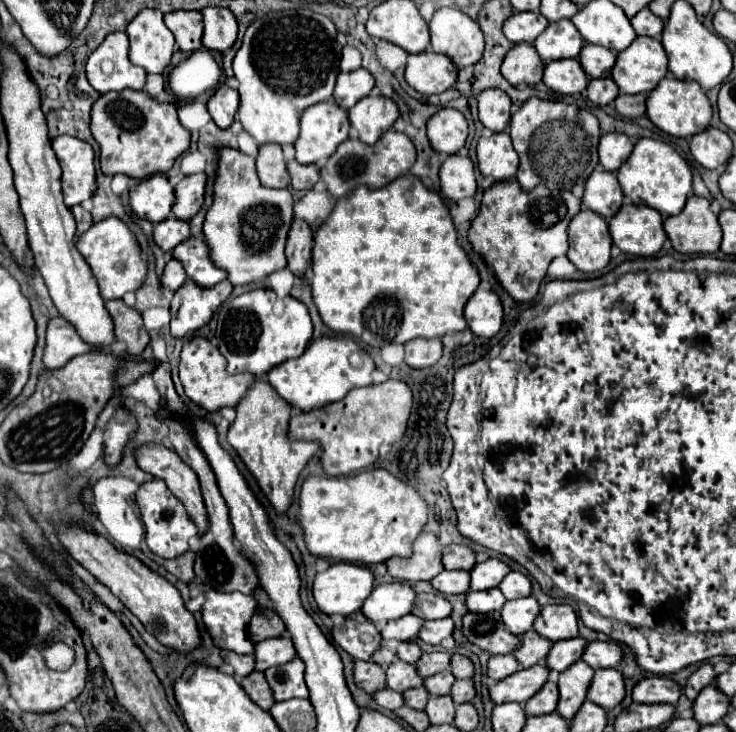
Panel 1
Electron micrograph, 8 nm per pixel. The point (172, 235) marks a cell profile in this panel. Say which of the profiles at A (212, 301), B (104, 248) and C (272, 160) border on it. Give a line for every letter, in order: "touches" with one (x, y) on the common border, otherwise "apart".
A: apart
B: apart
C: apart

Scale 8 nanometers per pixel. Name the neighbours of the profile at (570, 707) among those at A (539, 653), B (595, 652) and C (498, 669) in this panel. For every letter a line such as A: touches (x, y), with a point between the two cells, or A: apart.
A: apart
B: touches (588, 664)
C: apart

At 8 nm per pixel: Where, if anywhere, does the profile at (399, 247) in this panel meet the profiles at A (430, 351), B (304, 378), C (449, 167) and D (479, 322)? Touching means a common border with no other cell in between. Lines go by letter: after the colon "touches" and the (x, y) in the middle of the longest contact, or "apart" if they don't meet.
A: touches (423, 337)
B: touches (352, 338)
C: touches (443, 198)
D: touches (464, 307)

